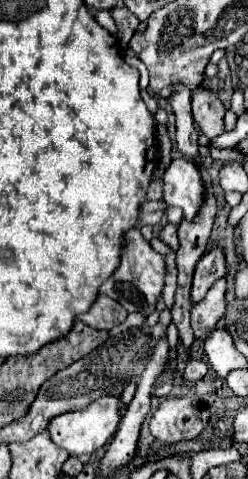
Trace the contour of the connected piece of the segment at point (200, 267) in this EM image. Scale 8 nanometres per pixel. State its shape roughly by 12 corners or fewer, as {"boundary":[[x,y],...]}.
{"boundary":[[219,248],[197,262],[191,302],[205,298],[209,286],[225,276]]}

